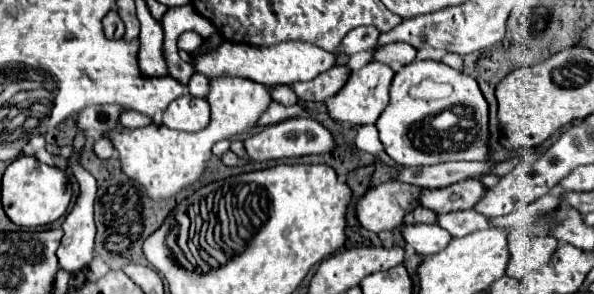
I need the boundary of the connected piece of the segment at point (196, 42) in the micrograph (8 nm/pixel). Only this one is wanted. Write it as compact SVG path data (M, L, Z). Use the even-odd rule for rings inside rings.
M187 31L179 37L179 49L185 49L187 53L195 53L195 49L199 49L201 43L203 43L203 37L195 31Z

